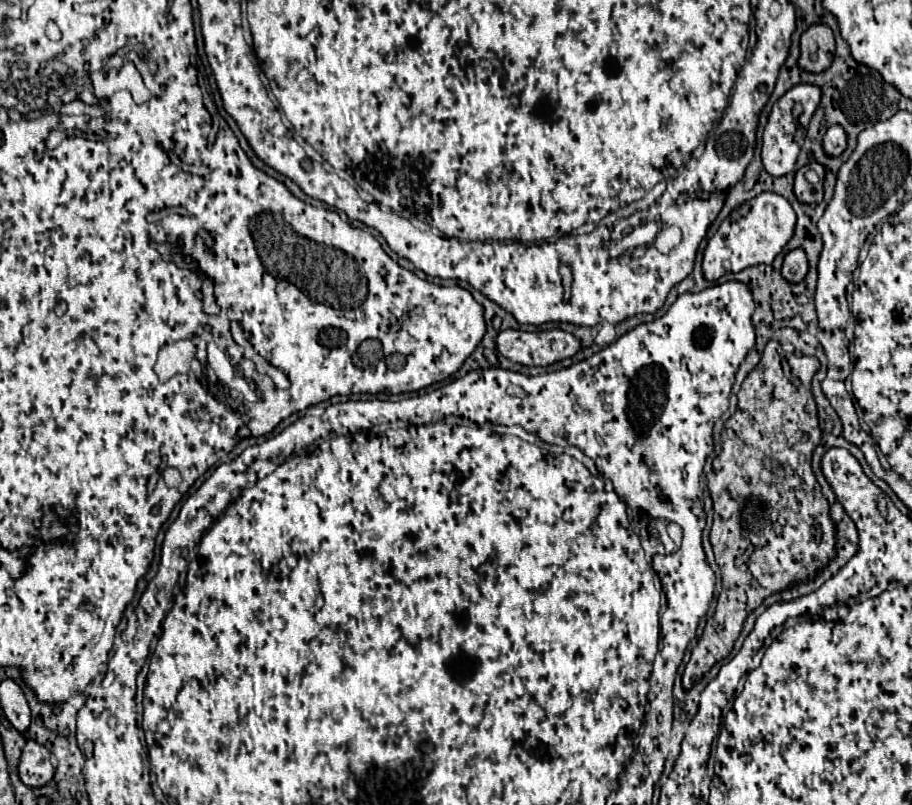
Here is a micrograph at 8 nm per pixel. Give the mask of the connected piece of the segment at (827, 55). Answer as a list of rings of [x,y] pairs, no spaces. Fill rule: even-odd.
[[[811,25],[801,35],[801,55],[797,63],[801,63],[803,71],[821,73],[829,69],[833,63],[835,53],[835,39],[833,31],[827,25]]]

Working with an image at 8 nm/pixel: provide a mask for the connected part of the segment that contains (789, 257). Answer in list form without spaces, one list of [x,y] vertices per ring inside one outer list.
[[[793,249],[785,255],[783,265],[781,265],[781,275],[789,281],[789,283],[799,283],[803,281],[803,277],[807,275],[807,257],[803,249]]]

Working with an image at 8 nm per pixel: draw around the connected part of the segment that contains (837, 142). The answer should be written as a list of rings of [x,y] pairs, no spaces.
[[[833,125],[827,129],[823,137],[823,151],[829,157],[839,157],[847,147],[847,135],[841,125]]]

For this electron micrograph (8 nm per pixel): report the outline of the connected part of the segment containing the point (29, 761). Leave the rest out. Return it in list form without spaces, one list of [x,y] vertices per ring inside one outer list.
[[[43,751],[39,757],[23,757],[19,759],[17,771],[19,771],[19,779],[27,785],[27,787],[43,787],[47,785],[53,775],[55,775],[55,767],[49,763],[51,753]]]

